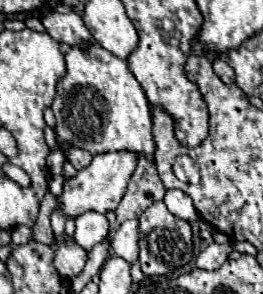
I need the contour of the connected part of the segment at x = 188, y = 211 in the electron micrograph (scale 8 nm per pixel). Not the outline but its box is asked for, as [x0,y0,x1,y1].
[165,189,199,221]

